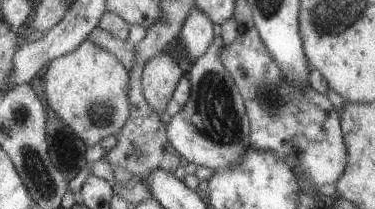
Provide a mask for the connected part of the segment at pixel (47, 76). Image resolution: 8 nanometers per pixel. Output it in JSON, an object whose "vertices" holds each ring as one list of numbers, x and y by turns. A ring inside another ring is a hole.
{"vertices":[[89,39,69,54,52,60,43,70,42,79,51,110,87,147,99,144,107,136,117,136,129,120,129,69,115,54,95,46]]}

